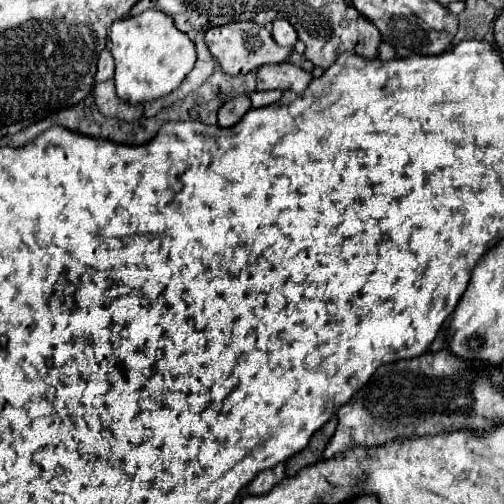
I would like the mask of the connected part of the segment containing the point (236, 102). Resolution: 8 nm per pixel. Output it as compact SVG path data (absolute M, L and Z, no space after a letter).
M238 96L234 100L228 100L220 110L218 110L218 126L228 128L236 124L248 110L252 108L248 96Z

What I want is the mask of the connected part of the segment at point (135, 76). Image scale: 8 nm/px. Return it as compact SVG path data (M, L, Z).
M156 8L114 20L110 26L110 42L110 52L116 60L116 92L120 100L128 104L144 104L176 90L196 62L196 46L190 36L180 32L174 22Z

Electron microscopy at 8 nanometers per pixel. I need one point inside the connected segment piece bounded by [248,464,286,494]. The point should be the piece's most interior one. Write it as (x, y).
(265, 480)

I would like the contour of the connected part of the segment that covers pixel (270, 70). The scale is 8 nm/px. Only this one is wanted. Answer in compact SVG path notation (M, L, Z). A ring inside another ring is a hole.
M290 62L280 64L264 64L258 70L258 88L256 90L292 90L302 94L312 82L312 74L294 66Z

